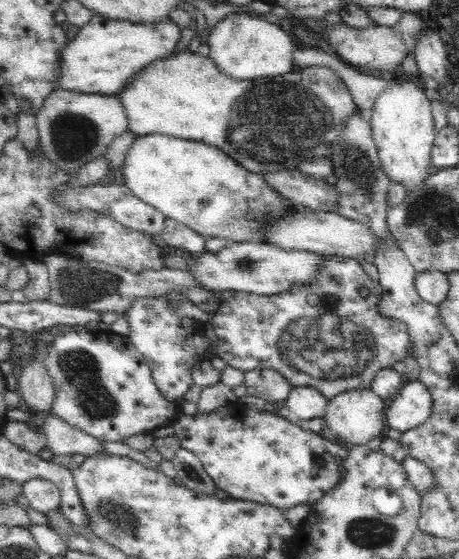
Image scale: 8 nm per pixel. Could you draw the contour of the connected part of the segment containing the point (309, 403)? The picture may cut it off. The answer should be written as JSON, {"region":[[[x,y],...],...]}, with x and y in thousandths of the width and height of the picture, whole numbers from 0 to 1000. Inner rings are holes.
{"region":[[[662,691],[638,694],[614,728],[627,744],[660,758],[675,755],[682,748],[699,746],[715,717],[693,699]]]}

